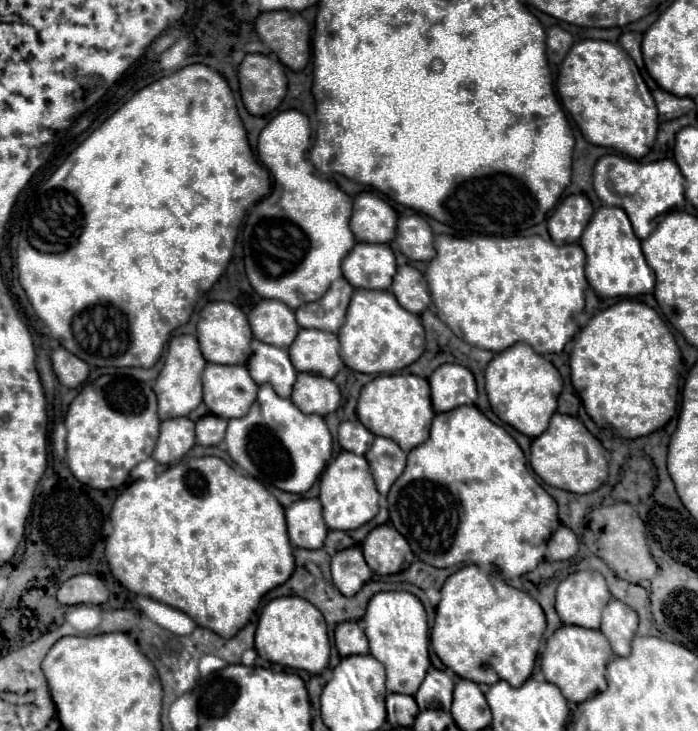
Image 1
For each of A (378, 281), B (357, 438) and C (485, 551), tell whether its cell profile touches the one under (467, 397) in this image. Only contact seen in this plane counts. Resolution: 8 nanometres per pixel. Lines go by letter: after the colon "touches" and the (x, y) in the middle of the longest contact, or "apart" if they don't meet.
A: apart
B: apart
C: touches (455, 408)

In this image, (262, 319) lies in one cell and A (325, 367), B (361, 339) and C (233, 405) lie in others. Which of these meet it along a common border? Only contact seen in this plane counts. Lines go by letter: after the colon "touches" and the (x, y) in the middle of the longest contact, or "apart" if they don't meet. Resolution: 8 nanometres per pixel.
A: touches (295, 338)
B: apart
C: apart

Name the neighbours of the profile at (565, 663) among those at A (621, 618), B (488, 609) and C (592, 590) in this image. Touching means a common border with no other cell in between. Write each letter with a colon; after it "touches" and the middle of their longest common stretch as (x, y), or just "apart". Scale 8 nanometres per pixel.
A: touches (607, 641)
B: touches (540, 649)
C: touches (576, 625)

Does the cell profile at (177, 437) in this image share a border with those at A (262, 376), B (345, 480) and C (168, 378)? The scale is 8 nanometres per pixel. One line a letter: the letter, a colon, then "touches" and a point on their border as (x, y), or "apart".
A: apart
B: apart
C: touches (175, 416)

